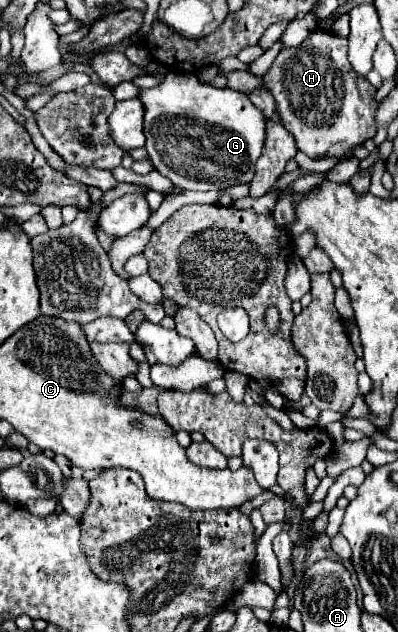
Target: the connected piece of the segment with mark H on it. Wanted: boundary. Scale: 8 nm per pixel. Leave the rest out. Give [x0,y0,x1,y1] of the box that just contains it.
[264,29,376,159]

